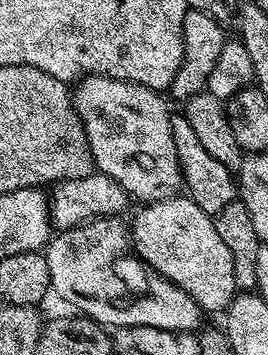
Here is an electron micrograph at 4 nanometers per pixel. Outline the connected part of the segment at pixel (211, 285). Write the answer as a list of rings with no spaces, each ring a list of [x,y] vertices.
[[[187,195],[153,201],[141,209],[144,210],[130,221],[130,236],[136,255],[151,269],[170,279],[170,283],[182,287],[182,291],[186,291],[186,295],[190,295],[190,299],[194,299],[194,303],[198,303],[205,314],[223,314],[238,290],[234,283],[234,259],[230,255],[230,247],[226,247],[226,243],[222,243],[222,235],[218,235],[215,220]]]

